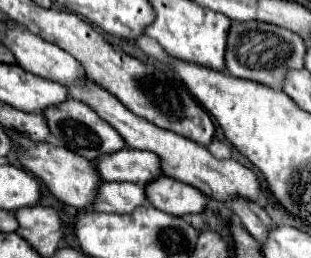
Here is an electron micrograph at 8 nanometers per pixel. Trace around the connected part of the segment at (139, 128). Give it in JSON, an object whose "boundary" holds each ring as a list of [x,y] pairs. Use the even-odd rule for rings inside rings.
{"boundary":[[[85,80],[81,84],[71,84],[71,86],[67,86],[67,92],[71,92],[71,98],[91,106],[105,122],[109,122],[121,134],[121,138],[125,140],[127,146],[137,148],[137,150],[155,152],[159,156],[161,164],[163,164],[163,174],[165,176],[187,182],[187,184],[195,186],[197,190],[201,190],[203,194],[207,194],[207,196],[211,196],[215,200],[229,202],[235,196],[243,196],[243,198],[253,200],[253,202],[263,202],[261,200],[263,192],[261,192],[257,176],[249,168],[241,166],[239,162],[219,160],[205,146],[199,146],[197,142],[191,142],[189,138],[183,138],[183,136],[179,136],[179,134],[175,134],[171,130],[163,130],[163,128],[159,128],[159,126],[131,114],[115,96],[111,96],[107,90],[93,84],[91,80]]]}

